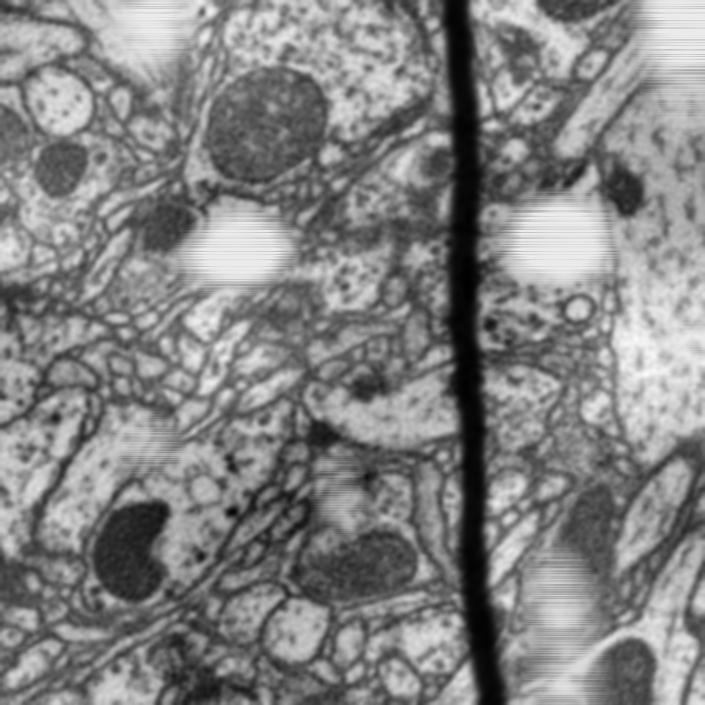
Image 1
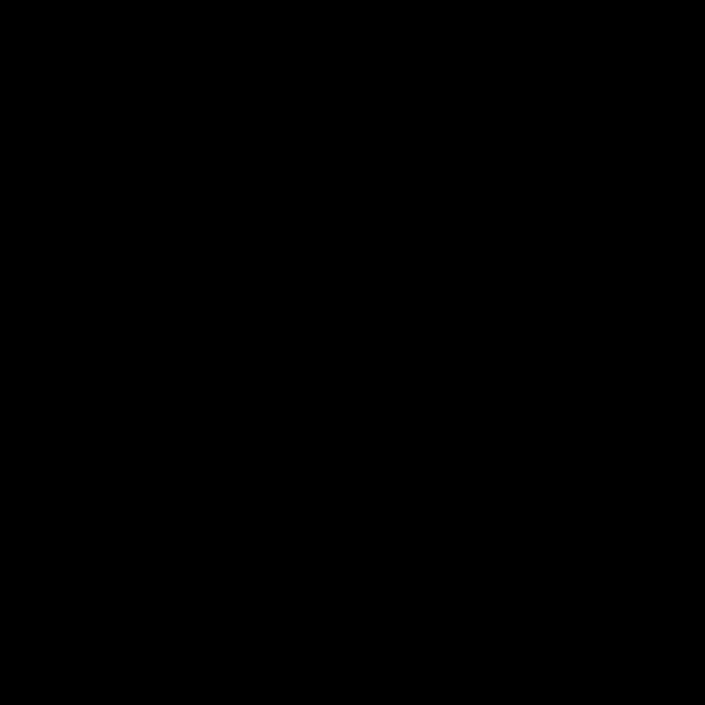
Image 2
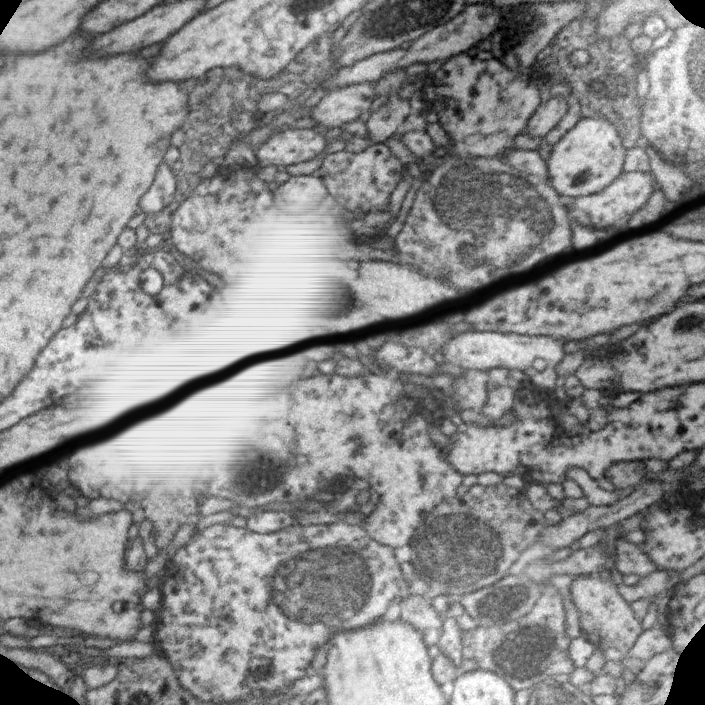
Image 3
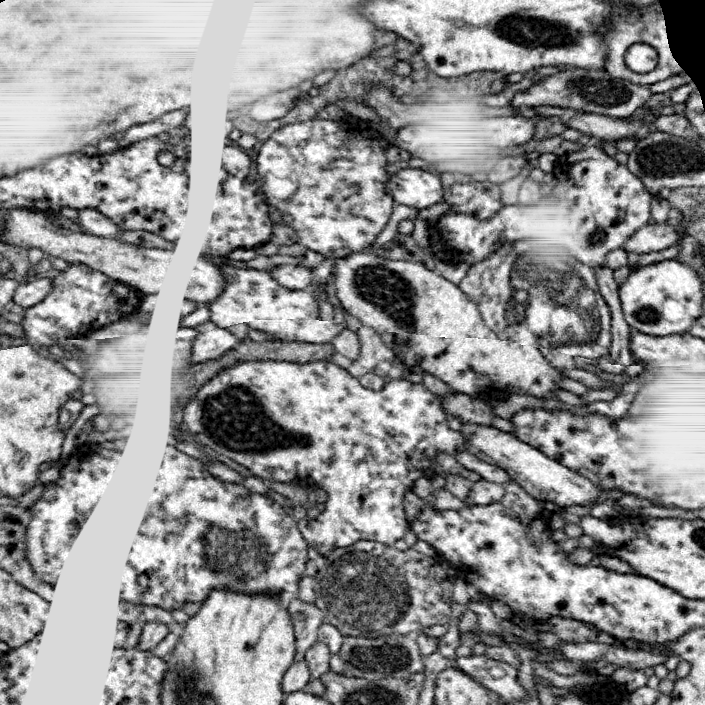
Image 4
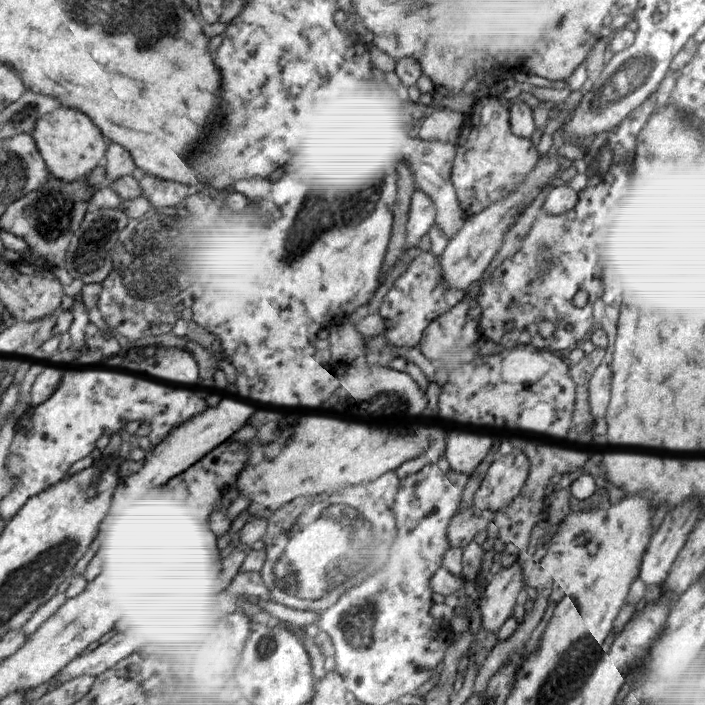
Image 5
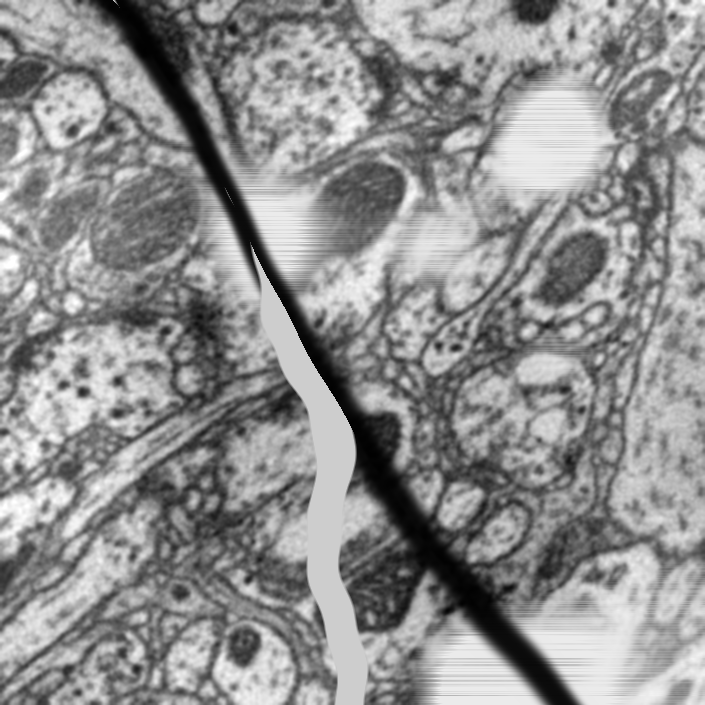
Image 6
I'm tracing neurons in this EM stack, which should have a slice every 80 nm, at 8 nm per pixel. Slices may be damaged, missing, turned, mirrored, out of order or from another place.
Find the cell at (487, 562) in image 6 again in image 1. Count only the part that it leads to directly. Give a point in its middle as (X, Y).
(510, 486)

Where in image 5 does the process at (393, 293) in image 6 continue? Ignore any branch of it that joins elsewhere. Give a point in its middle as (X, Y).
(421, 217)

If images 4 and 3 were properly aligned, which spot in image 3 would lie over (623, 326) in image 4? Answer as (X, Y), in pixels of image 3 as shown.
(571, 200)

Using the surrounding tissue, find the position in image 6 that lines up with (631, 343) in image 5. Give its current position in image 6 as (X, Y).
(662, 343)

